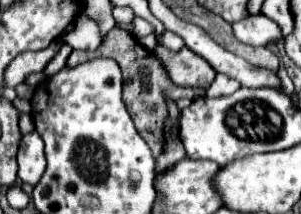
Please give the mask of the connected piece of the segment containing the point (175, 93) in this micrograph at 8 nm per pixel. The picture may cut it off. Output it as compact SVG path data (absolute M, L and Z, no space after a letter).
M112 29L106 37L106 41L92 53L88 55L90 59L92 57L110 57L114 59L120 69L122 69L122 77L124 77L124 103L128 107L128 113L138 129L138 133L142 135L142 139L148 143L148 147L152 149L154 157L158 157L158 153L162 151L164 147L164 121L168 117L168 105L166 105L166 95L172 99L172 101L178 101L180 97L200 97L204 95L204 89L180 89L176 85L170 83L168 75L162 71L158 59L154 59L154 53L146 51L132 35L126 35L126 31L118 31L118 29Z

